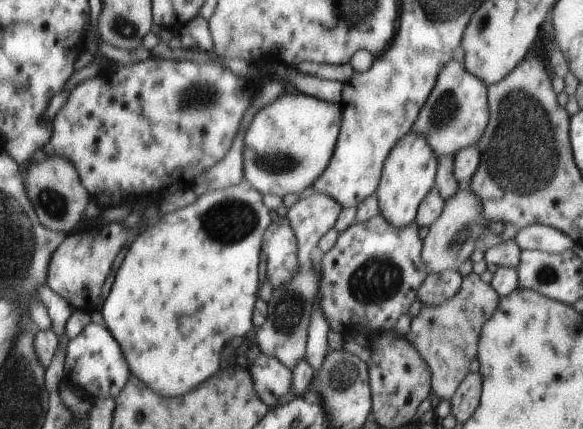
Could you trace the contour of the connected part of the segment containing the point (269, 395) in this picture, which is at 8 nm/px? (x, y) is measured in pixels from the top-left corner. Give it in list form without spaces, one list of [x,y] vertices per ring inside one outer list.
[[[256,345],[249,348],[249,359],[252,360],[252,366],[248,370],[252,375],[256,394],[271,408],[292,390],[293,372],[276,357],[262,353]]]

